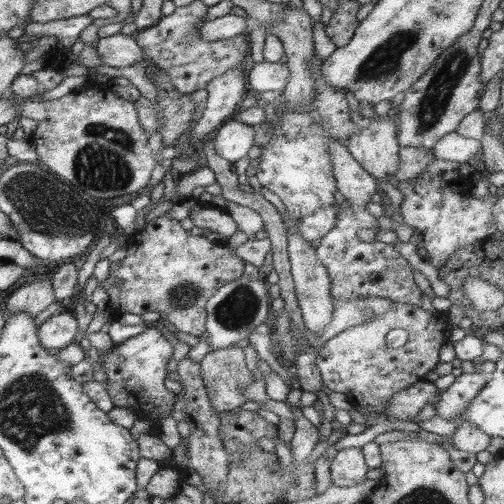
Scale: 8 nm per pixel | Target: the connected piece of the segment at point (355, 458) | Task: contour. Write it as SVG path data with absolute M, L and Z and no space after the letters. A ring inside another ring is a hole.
M361 448L337 450L337 454L331 458L329 464L331 464L329 472L331 472L333 486L349 488L355 484L363 484L367 480L365 472L369 472L369 468L363 462Z

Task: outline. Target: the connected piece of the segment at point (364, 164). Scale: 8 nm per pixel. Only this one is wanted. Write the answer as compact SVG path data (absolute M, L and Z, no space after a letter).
M395 114L379 116L379 120L371 120L365 128L357 126L359 130L347 136L347 152L349 156L363 168L367 170L373 178L383 178L385 174L395 174L399 170L399 140L397 140L397 124L393 120Z

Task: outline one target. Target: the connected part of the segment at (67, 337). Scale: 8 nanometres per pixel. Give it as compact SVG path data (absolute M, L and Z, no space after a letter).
M57 312L55 316L47 318L39 330L37 330L37 336L39 336L39 342L51 350L51 352L59 352L63 350L65 346L69 346L69 342L73 340L77 332L77 322L71 314L67 312Z

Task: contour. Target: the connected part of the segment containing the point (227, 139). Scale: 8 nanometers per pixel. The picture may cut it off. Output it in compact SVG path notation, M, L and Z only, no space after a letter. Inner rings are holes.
M231 118L215 132L213 138L215 154L221 158L221 162L237 164L249 154L249 148L253 146L253 136L255 136L253 126L243 124L237 118Z

